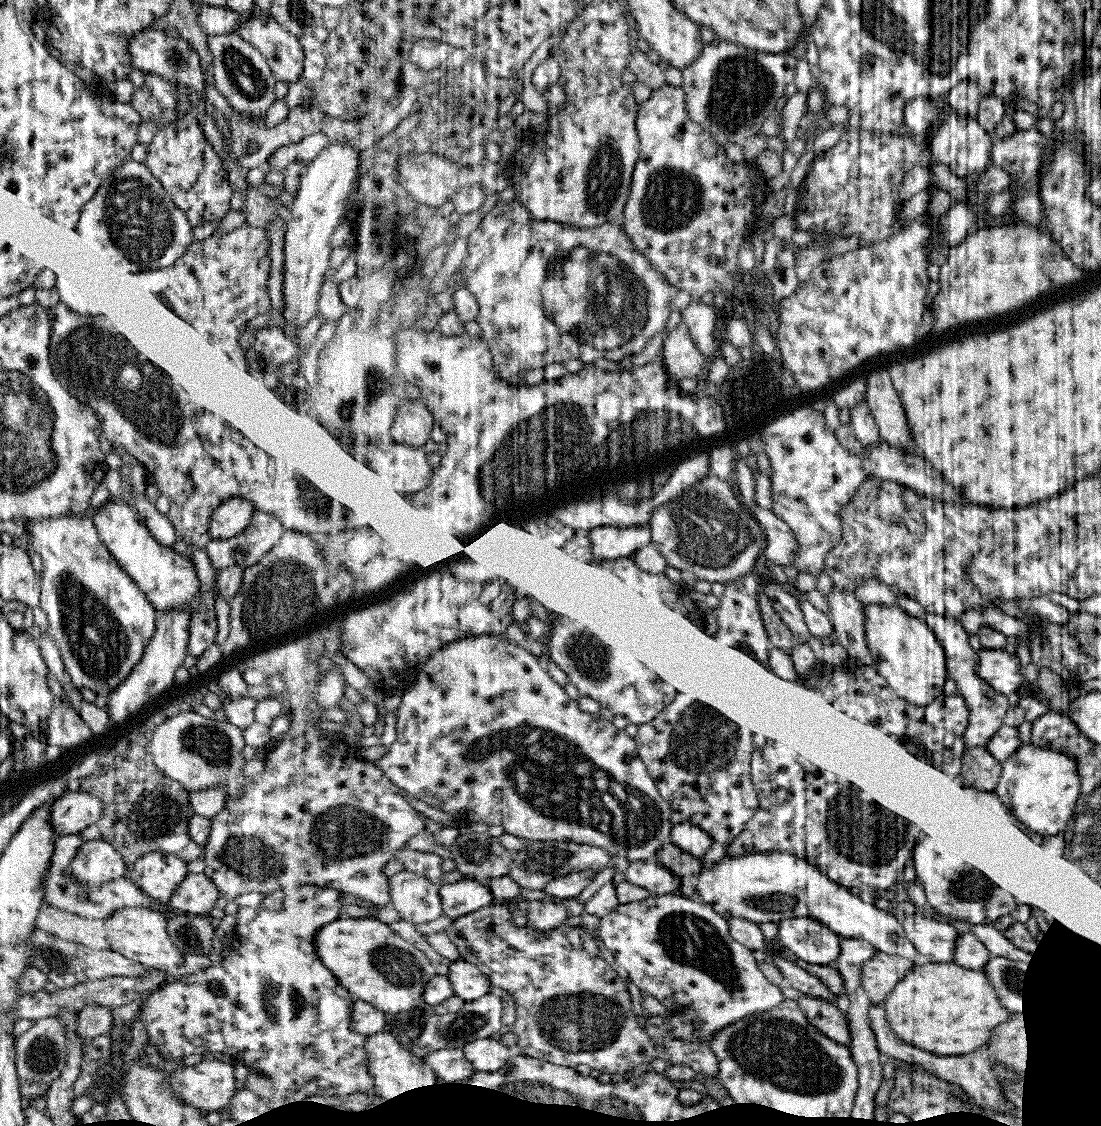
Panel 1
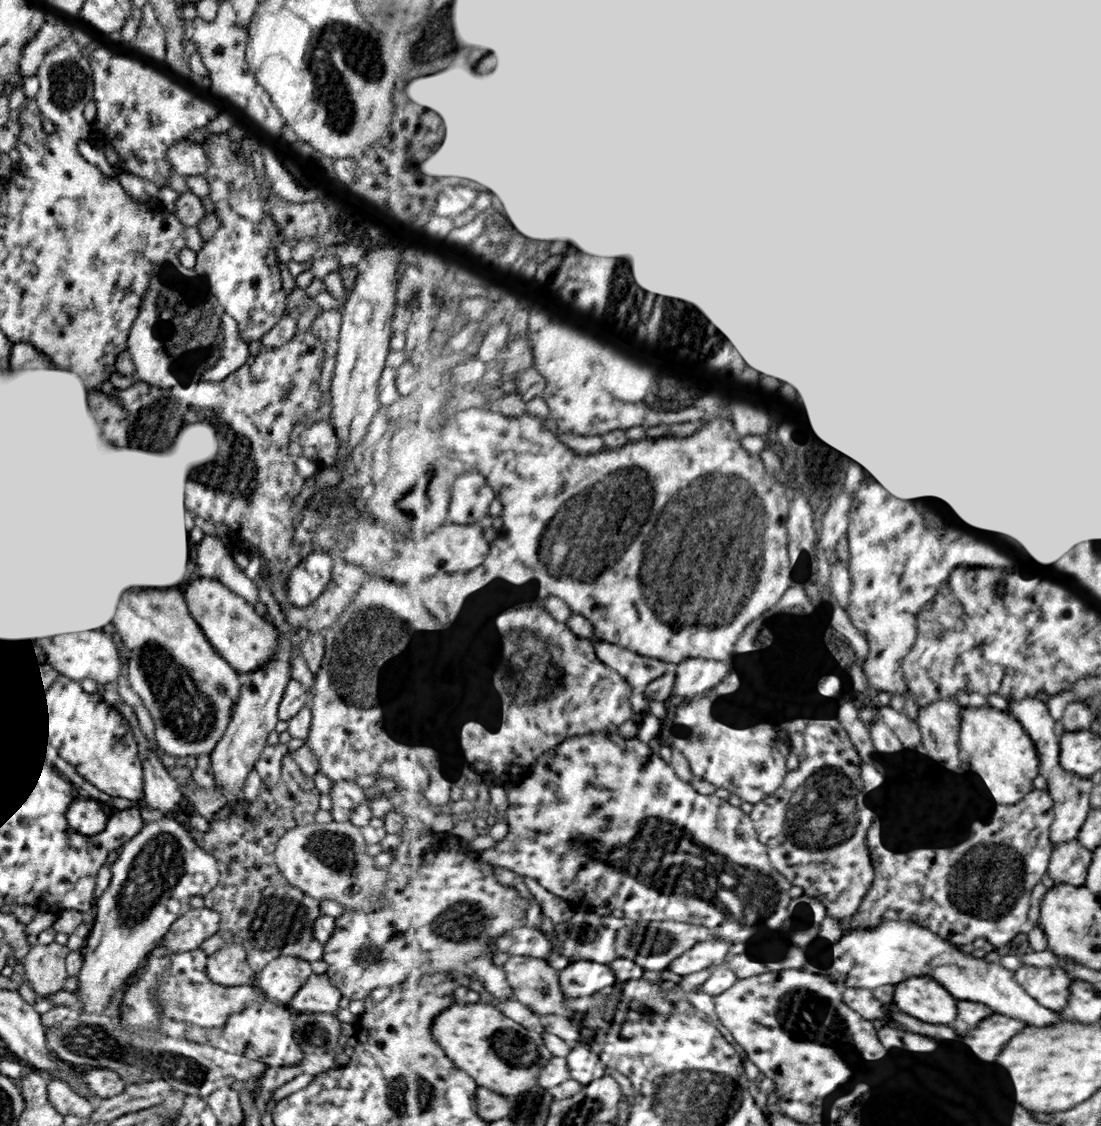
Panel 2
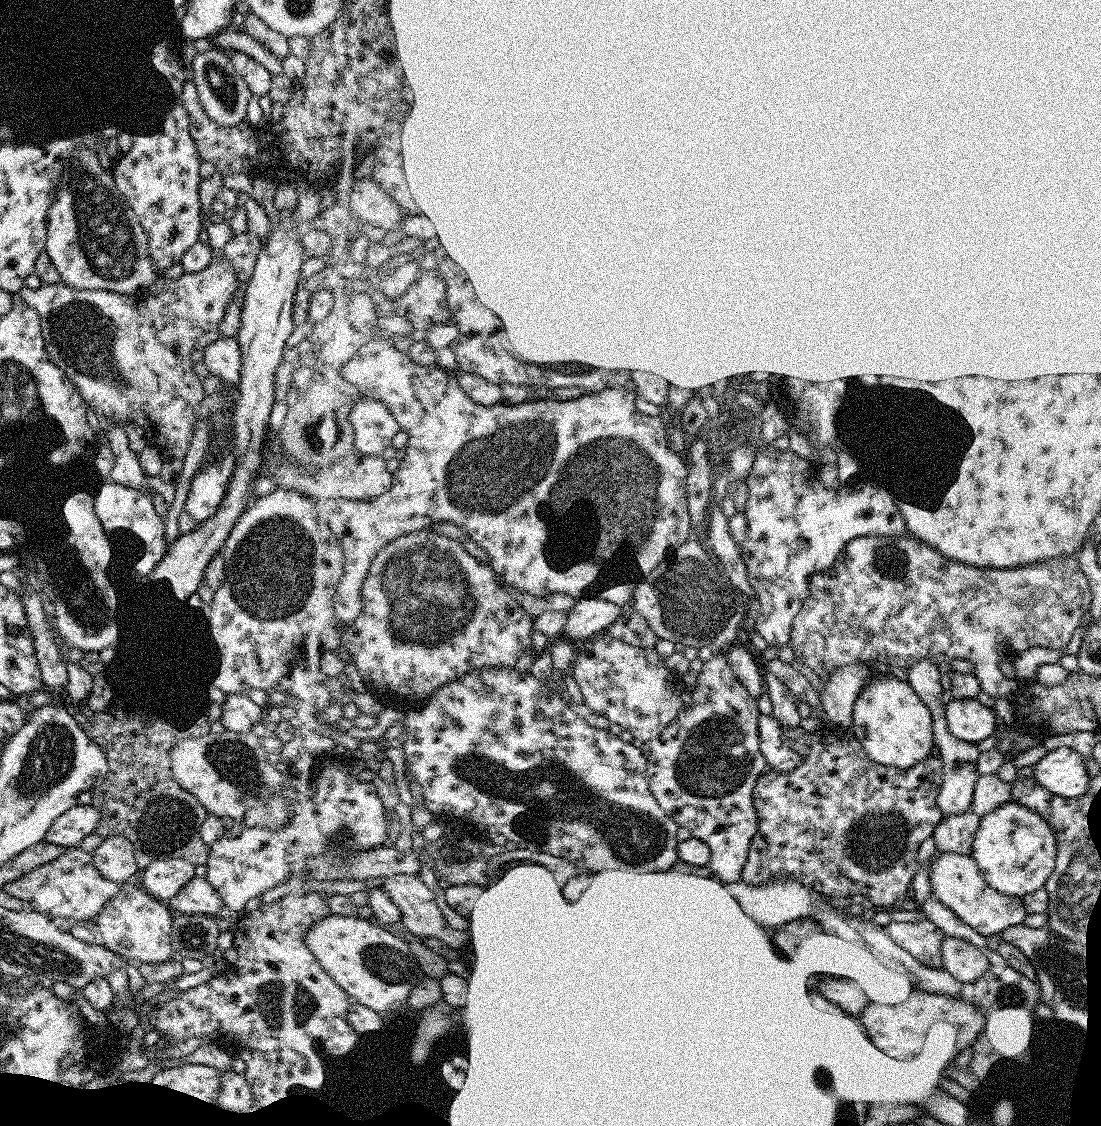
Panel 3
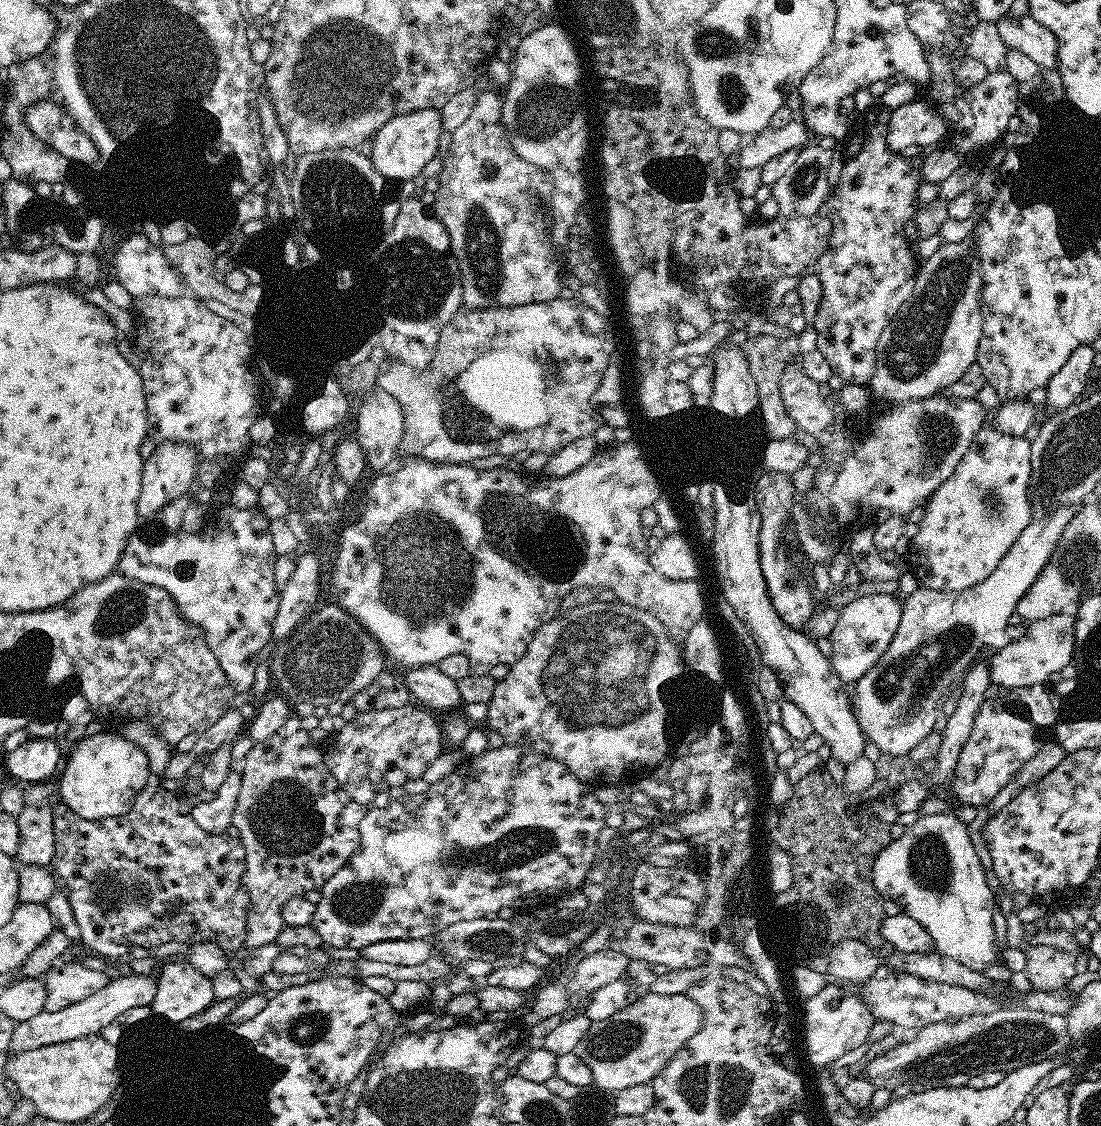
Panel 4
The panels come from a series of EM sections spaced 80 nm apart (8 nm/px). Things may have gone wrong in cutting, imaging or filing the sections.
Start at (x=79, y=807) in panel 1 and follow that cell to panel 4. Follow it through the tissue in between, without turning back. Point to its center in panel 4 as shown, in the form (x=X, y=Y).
(x=909, y=936)

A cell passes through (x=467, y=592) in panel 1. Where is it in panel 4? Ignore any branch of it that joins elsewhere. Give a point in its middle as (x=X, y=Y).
(x=595, y=690)

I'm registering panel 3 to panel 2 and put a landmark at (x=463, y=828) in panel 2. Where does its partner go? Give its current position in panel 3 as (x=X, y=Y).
(x=356, y=746)

